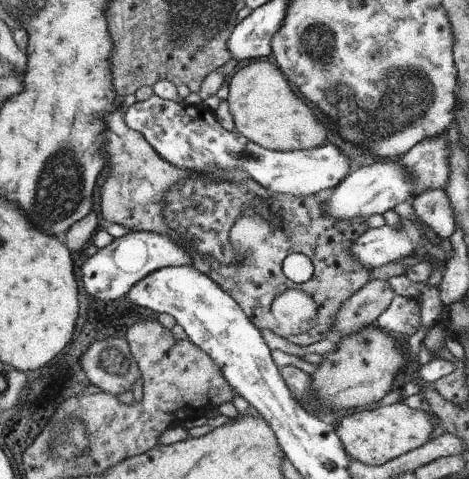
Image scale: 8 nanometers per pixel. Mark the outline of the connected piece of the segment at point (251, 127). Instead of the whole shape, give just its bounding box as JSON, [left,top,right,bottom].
[227,60,328,152]

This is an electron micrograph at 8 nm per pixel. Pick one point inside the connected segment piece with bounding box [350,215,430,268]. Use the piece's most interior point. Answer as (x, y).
(379, 246)

